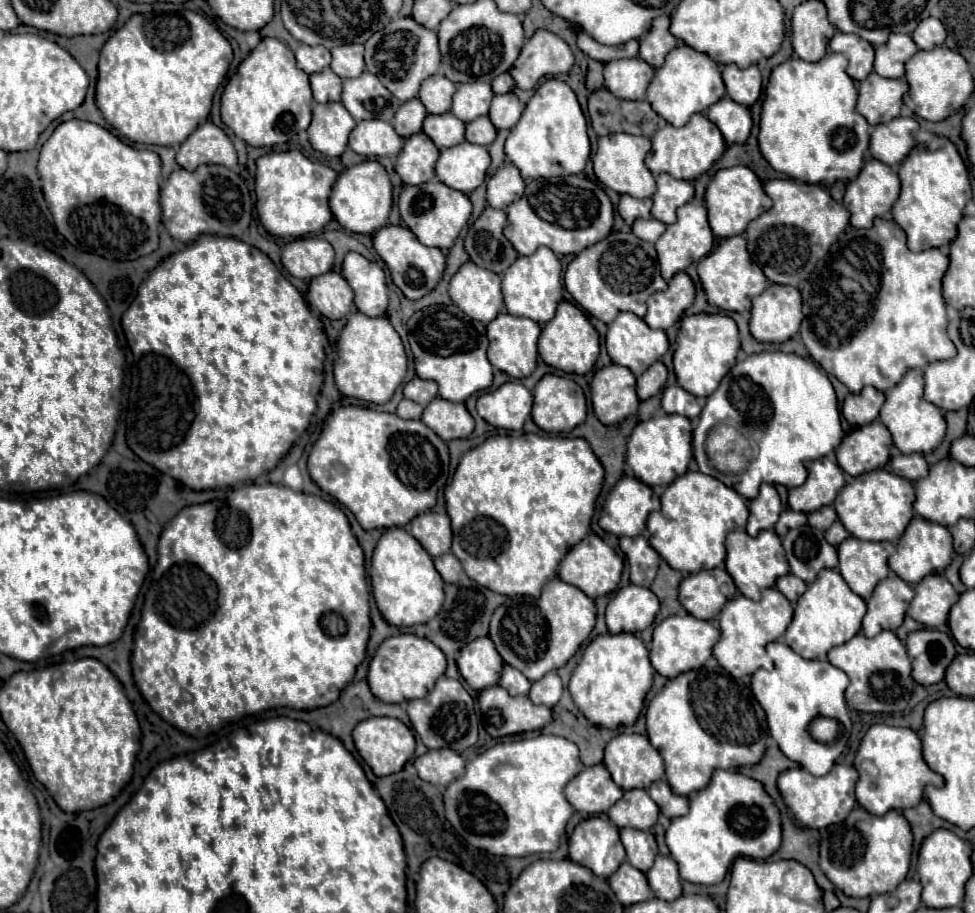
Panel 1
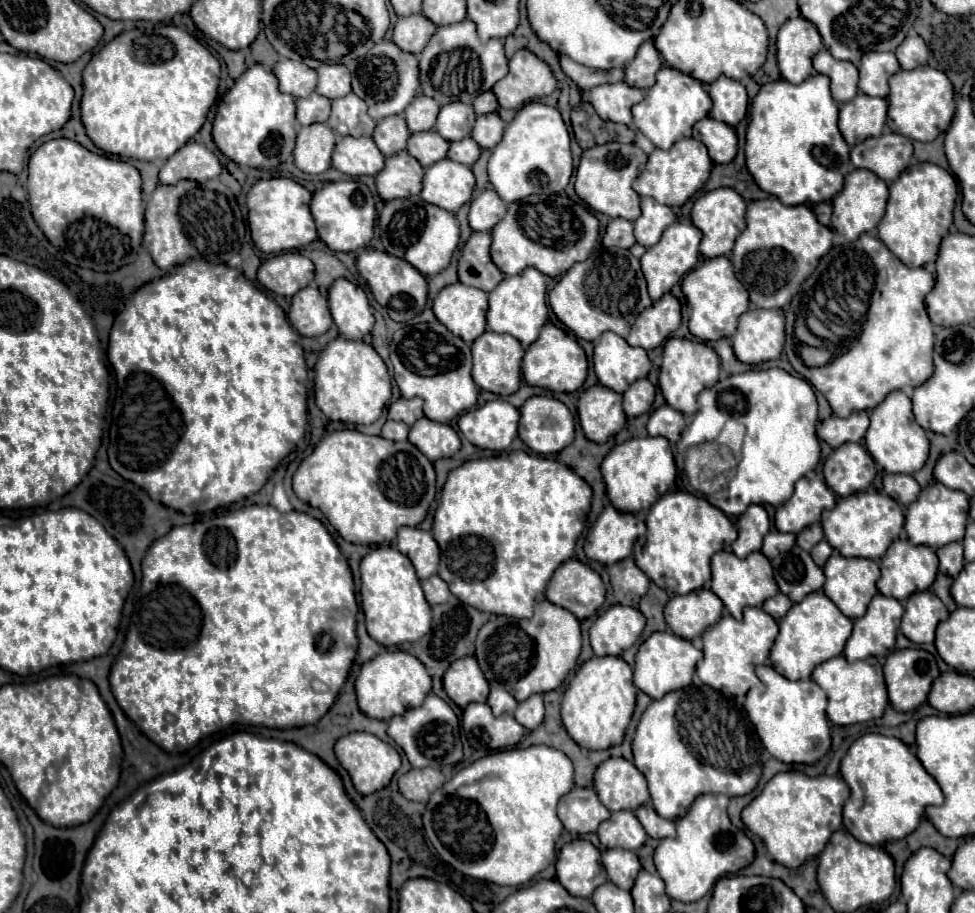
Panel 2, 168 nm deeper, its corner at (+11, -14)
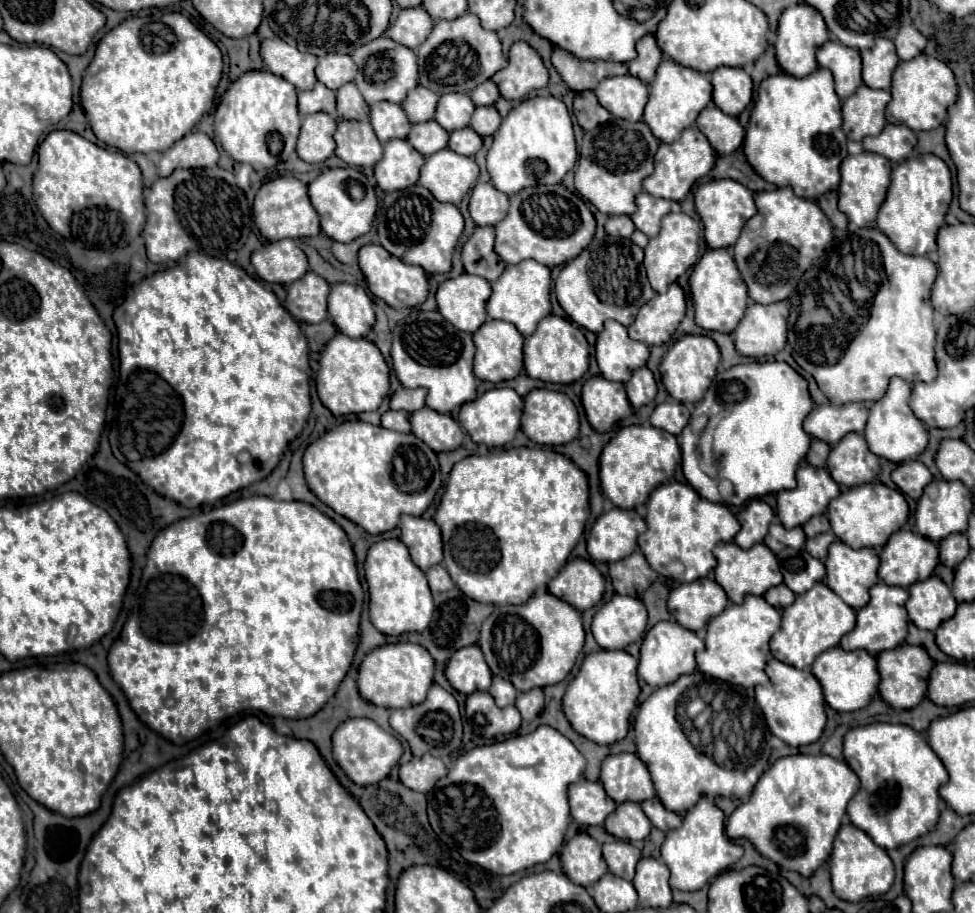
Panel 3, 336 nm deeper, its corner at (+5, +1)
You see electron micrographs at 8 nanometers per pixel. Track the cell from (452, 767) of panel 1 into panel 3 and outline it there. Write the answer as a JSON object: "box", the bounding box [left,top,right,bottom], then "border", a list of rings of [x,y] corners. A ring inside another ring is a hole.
{"box":[399,755,447,793],"border":[[[423,755],[423,757],[413,757],[409,763],[399,767],[399,781],[413,791],[419,793],[429,793],[435,783],[447,773],[445,765],[441,759],[435,759],[433,755]]]}

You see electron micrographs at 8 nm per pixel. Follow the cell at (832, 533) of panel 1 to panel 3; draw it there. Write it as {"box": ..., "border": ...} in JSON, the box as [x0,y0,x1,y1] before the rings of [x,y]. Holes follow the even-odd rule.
{"box":[805,531,835,561],"border":[[[829,531],[829,533],[821,533],[813,539],[807,539],[805,541],[805,551],[811,555],[811,557],[817,557],[819,561],[823,561],[827,557],[827,549],[829,545],[835,541],[835,535]]]}

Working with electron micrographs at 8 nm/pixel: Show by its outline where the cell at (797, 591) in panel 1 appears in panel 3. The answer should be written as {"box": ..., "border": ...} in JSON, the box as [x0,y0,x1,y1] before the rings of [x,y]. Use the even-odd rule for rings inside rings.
{"box":[765,585,795,609],"border":[[[777,585],[773,589],[769,589],[765,595],[765,601],[769,601],[769,605],[773,605],[775,609],[785,609],[793,603],[795,593],[787,587],[787,585]]]}

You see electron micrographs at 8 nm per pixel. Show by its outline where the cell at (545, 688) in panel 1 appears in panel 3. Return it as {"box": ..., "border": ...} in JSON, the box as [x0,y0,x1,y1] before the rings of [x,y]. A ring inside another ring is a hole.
{"box":[515,689,543,723],"border":[[[531,689],[527,693],[519,693],[515,707],[519,709],[523,721],[527,721],[527,723],[535,721],[543,709],[543,689]]]}

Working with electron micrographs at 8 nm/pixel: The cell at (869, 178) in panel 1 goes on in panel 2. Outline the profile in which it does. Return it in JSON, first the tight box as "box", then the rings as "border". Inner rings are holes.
{"box":[831,170,887,240],"border":[[[853,170],[845,178],[843,190],[833,198],[831,226],[847,240],[857,240],[863,232],[875,232],[879,220],[885,214],[885,204],[887,204],[887,184],[879,180],[879,176],[875,176],[873,172]]]}

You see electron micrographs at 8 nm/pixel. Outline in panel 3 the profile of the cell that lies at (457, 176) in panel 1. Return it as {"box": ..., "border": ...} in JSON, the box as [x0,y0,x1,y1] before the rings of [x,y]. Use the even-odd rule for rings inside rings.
{"box":[419,149,479,205],"border":[[[451,149],[433,153],[421,167],[419,183],[437,197],[437,201],[459,205],[465,193],[475,185],[479,167],[473,157],[459,155]]]}

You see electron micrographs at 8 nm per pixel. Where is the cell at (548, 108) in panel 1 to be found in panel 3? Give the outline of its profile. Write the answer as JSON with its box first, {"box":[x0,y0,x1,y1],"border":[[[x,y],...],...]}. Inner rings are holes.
{"box":[487,97,577,195],"border":[[[533,97],[513,107],[493,135],[493,145],[487,153],[487,171],[495,189],[513,195],[531,185],[561,183],[565,173],[575,167],[575,161],[577,145],[565,103],[555,97]]]}

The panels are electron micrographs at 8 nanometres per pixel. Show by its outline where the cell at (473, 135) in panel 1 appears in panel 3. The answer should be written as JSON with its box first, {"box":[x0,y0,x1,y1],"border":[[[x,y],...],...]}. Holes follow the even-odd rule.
{"box":[449,127,481,157],"border":[[[465,127],[465,129],[457,129],[449,135],[449,149],[453,149],[455,153],[461,153],[461,155],[467,155],[467,157],[473,157],[479,149],[481,149],[481,137]]]}

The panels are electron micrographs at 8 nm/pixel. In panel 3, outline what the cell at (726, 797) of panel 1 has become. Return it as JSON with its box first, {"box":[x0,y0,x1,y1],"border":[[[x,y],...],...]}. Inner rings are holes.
{"box":[661,797,743,891],"border":[[[701,797],[699,803],[691,811],[685,813],[683,825],[675,831],[669,831],[661,845],[661,861],[671,871],[669,885],[681,891],[701,889],[709,879],[717,877],[719,873],[735,865],[741,855],[743,855],[743,849],[735,845],[725,833],[723,811],[707,797]]]}

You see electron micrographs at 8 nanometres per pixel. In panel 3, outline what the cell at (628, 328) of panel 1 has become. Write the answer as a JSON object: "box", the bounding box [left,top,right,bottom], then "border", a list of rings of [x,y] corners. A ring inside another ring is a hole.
{"box":[595,321,649,383],"border":[[[605,321],[605,329],[597,335],[595,359],[605,379],[625,383],[633,371],[647,363],[649,347],[629,339],[627,329],[621,323]]]}

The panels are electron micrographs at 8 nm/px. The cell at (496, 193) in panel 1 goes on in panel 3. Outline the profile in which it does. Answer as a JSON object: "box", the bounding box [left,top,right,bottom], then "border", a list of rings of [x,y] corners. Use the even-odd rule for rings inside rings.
{"box":[469,183,509,225],"border":[[[477,183],[471,191],[469,213],[475,225],[497,225],[501,217],[509,211],[509,199],[505,193],[497,191],[491,183]]]}

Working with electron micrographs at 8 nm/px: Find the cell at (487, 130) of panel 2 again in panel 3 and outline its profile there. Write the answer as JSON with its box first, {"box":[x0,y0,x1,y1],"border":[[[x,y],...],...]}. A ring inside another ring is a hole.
{"box":[469,105,501,137],"border":[[[493,105],[475,107],[475,113],[473,113],[471,123],[469,123],[469,127],[481,137],[493,135],[499,129],[499,125],[501,125],[501,115],[499,115],[499,111]]]}

